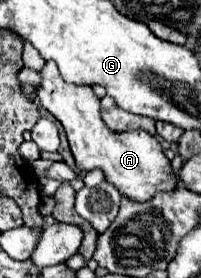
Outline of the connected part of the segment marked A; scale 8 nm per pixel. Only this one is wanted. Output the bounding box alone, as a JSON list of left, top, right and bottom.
[37,61,179,201]

